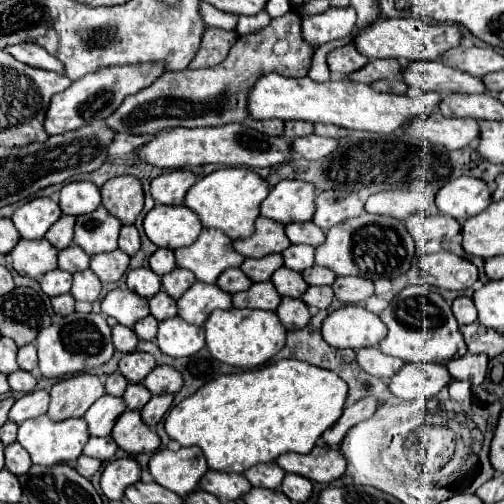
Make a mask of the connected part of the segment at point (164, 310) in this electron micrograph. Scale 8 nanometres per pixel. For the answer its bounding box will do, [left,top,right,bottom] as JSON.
[150,291,178,321]

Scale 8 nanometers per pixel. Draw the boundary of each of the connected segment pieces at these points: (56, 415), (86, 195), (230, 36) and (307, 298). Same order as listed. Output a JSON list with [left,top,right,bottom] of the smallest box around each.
[[48,373,104,421],[60,181,100,215],[190,27,238,69],[302,287,334,309]]

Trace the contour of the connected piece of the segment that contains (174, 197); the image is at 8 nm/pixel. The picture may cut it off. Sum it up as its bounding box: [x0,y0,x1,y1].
[150,169,196,205]

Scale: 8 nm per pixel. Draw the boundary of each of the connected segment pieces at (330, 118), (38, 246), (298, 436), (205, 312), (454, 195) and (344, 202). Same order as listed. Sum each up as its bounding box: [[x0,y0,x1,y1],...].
[[248,73,442,133],[10,239,58,279],[164,359,348,473],[178,281,232,325],[436,177,492,223],[314,191,364,231]]

